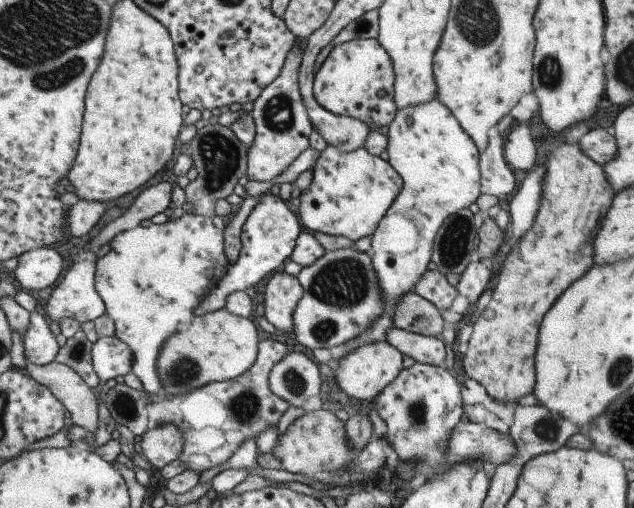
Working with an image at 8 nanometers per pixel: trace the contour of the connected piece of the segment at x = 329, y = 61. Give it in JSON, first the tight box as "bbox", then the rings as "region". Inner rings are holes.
{"bbox":[312,38,396,130],"region":[[[375,38],[337,44],[314,75],[312,92],[317,103],[338,116],[362,121],[370,130],[389,125],[396,114],[395,70],[385,48]]]}

